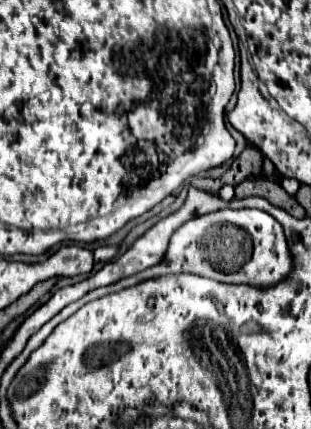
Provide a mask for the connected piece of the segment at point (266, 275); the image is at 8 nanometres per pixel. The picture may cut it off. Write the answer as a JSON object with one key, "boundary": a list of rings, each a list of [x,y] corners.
{"boundary":[[[221,209],[217,213],[207,213],[207,215],[201,215],[201,217],[195,217],[187,223],[183,223],[183,227],[179,227],[171,235],[163,263],[157,263],[157,265],[153,265],[141,273],[135,273],[127,279],[121,279],[113,285],[93,289],[85,297],[81,297],[79,301],[67,305],[27,341],[23,353],[31,355],[31,351],[37,349],[61,321],[71,317],[85,303],[99,299],[103,295],[121,291],[125,287],[137,285],[141,281],[159,277],[159,275],[193,273],[193,275],[209,277],[209,279],[215,279],[221,283],[245,283],[245,285],[253,285],[253,287],[271,287],[271,285],[283,281],[291,267],[293,267],[293,259],[291,259],[291,251],[287,247],[283,229],[265,211],[259,211],[259,209]]]}

